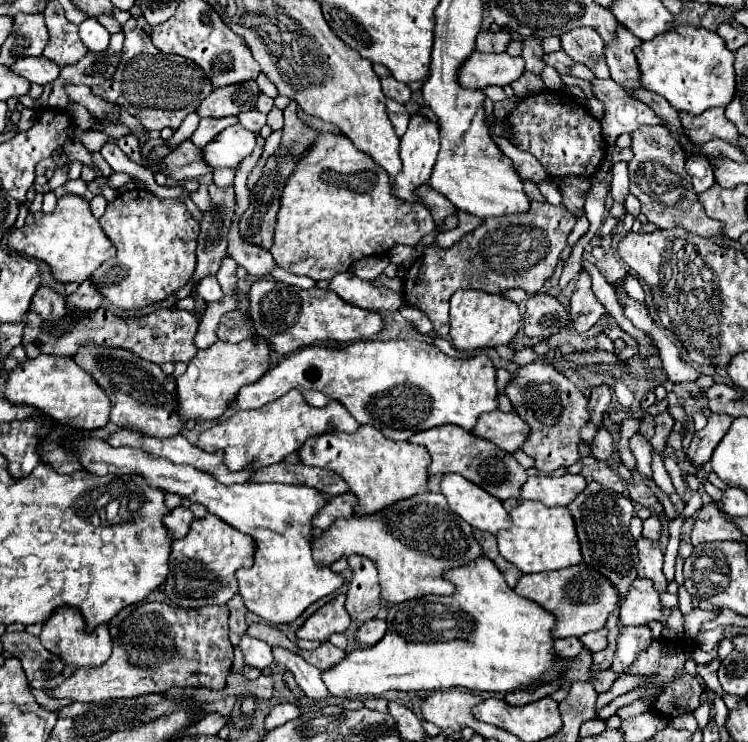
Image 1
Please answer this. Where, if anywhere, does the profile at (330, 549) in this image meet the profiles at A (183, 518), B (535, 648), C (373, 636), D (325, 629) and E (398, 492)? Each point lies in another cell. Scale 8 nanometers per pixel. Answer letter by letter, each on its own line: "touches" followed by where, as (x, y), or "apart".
A: apart
B: touches (445, 578)
C: apart
D: apart
E: touches (391, 504)

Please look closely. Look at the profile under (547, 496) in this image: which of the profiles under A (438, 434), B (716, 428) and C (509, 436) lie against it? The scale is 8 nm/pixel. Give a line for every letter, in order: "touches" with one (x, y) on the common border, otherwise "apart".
A: touches (521, 487)
B: apart
C: apart

